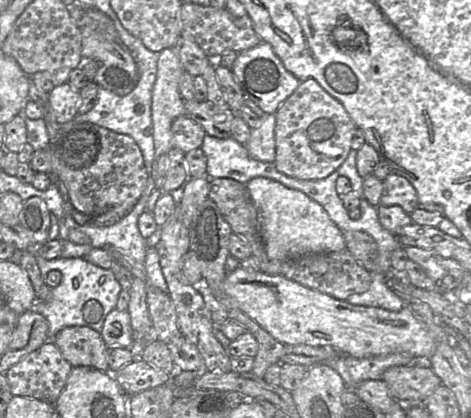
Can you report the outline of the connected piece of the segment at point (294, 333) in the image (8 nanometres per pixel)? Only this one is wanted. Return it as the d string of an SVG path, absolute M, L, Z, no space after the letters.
M241 267L226 275L224 293L234 299L246 315L285 345L331 346L338 352L355 358L408 353L418 362L427 361L437 345L431 332L414 316L406 303L401 310L396 312L379 307L353 305L344 300L335 299L326 293L310 289L282 275L271 275L262 271L250 272Z

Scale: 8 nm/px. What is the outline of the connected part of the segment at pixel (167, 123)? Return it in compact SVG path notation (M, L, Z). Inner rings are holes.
M166 48L159 52L151 105L156 157L167 155L173 148L172 122L185 113L185 101L179 91L179 83L184 71L173 48Z

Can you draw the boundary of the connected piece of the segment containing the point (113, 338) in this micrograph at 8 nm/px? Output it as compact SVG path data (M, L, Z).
M111 310L105 318L101 336L108 348L130 348L133 335L128 310Z

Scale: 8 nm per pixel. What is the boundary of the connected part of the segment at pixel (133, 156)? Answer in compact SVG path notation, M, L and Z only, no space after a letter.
M76 117L61 125L59 133L51 139L49 145L34 152L29 163L36 173L54 175L65 184L69 200L74 209L92 218L109 210L114 210L120 217L129 214L140 199L148 182L148 175L142 152L132 137L116 133L91 122L77 122Z

